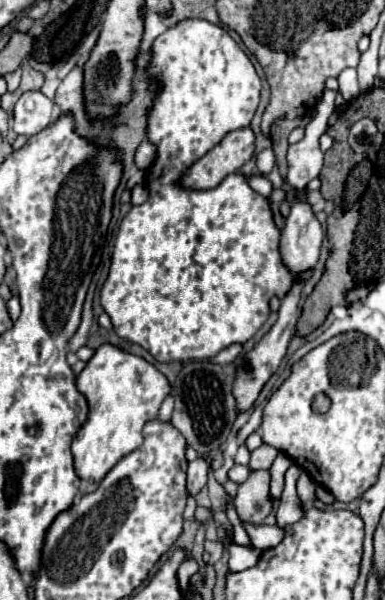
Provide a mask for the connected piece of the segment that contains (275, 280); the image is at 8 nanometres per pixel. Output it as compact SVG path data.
M187 19L187 21L181 21L177 27L173 29L167 29L163 35L159 35L155 41L153 41L153 57L151 57L151 75L157 75L161 85L163 85L163 91L155 95L155 101L153 101L153 109L149 113L149 141L153 141L159 151L157 151L157 159L155 163L151 165L149 173L147 173L147 179L145 179L145 185L149 189L149 199L143 203L143 205L137 205L133 207L127 217L123 219L121 223L121 229L119 229L119 235L115 239L115 251L113 251L113 259L111 259L111 269L109 269L109 277L101 289L101 305L105 309L105 313L109 313L111 321L113 321L113 327L115 327L115 333L123 339L129 339L131 343L137 343L141 345L143 349L147 349L157 361L163 361L163 363L169 363L169 361L191 361L191 359L211 359L215 357L221 349L233 345L233 343L245 343L249 341L257 331L259 327L265 323L267 315L269 315L269 299L273 295L277 297L283 297L291 283L293 283L293 275L283 267L281 263L281 255L279 255L279 235L281 231L277 229L275 221L273 221L273 213L269 209L269 201L267 197L259 195L257 191L253 191L245 177L241 173L233 173L229 177L225 177L215 189L209 189L209 191L187 191L183 187L177 187L175 185L175 179L177 175L185 173L185 169L201 157L201 151L209 149L209 147L215 147L217 143L217 135L227 135L231 131L237 131L237 129L243 129L251 123L253 119L253 113L259 105L259 91L261 91L261 79L253 67L253 63L249 61L249 57L241 51L241 47L229 37L229 33L225 29L221 29L219 25L213 25L213 23L205 23L203 19Z

